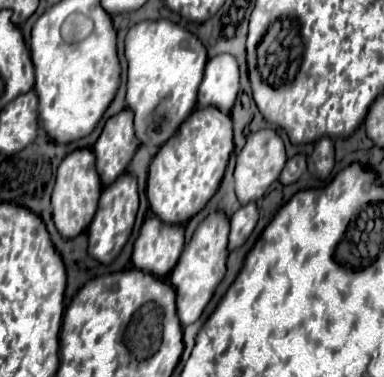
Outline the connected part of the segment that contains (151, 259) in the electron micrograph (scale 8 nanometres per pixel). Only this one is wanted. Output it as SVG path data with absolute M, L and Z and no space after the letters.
M149 216L141 226L141 234L133 246L133 264L155 278L165 278L177 266L177 258L185 248L185 228L161 222Z

